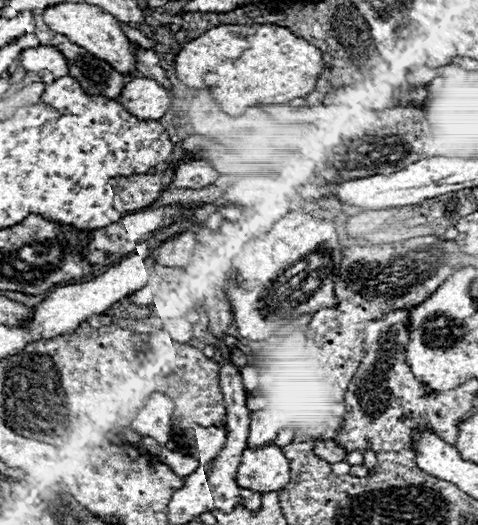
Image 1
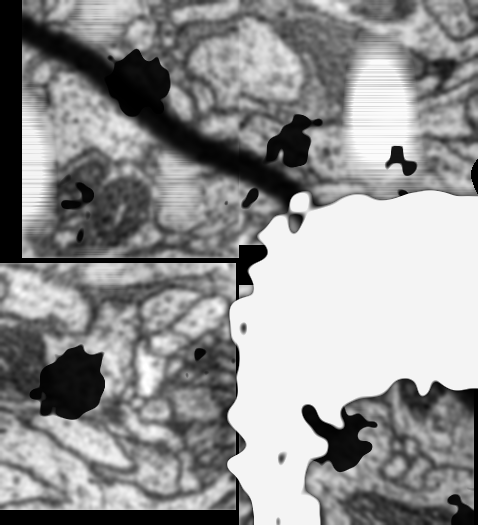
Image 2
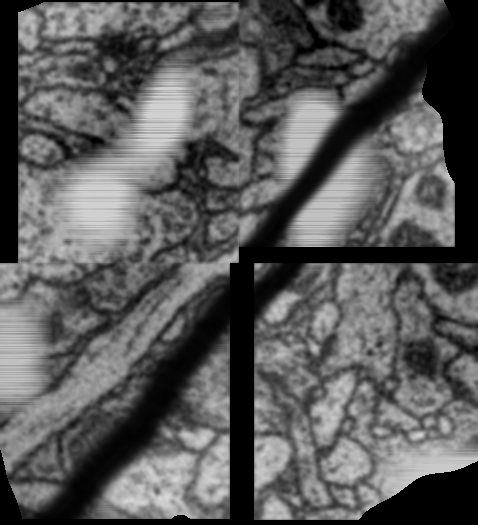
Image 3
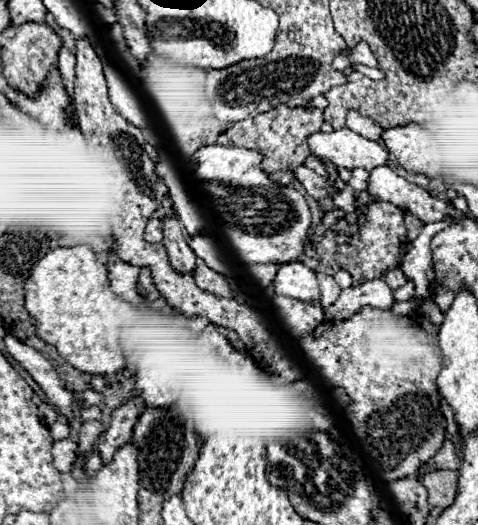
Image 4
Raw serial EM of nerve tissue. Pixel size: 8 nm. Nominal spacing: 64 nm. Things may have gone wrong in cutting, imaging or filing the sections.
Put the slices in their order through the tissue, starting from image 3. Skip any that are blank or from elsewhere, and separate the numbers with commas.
3, 1, 4, 2

